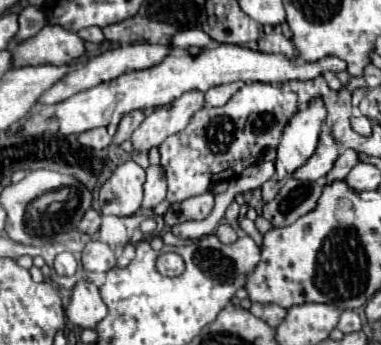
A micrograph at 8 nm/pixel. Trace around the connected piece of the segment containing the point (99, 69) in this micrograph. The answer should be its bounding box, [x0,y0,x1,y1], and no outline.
[38,44,170,104]

